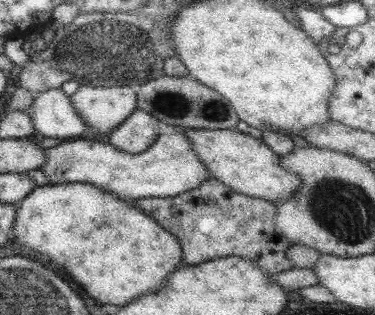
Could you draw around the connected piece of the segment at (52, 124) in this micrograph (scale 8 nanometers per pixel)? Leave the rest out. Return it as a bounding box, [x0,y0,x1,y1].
[27,88,89,139]

